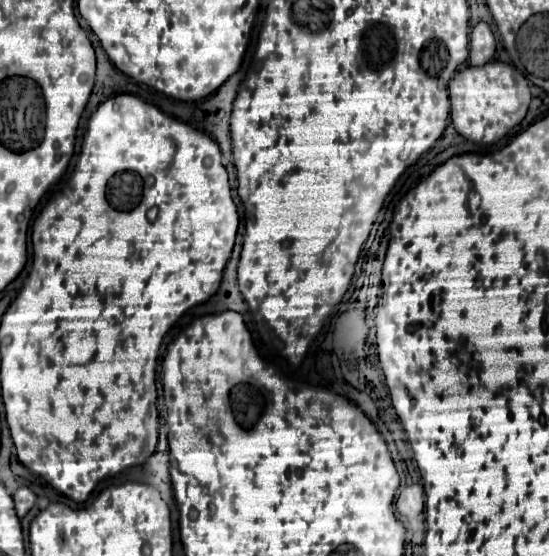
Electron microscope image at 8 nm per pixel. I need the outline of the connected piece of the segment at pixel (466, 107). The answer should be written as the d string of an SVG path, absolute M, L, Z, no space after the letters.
M489 61L481 67L467 67L459 71L449 83L449 99L451 99L451 123L465 139L475 143L495 143L503 135L507 135L517 123L527 115L525 105L529 107L531 93L527 83L527 101L525 101L525 77L515 67Z

